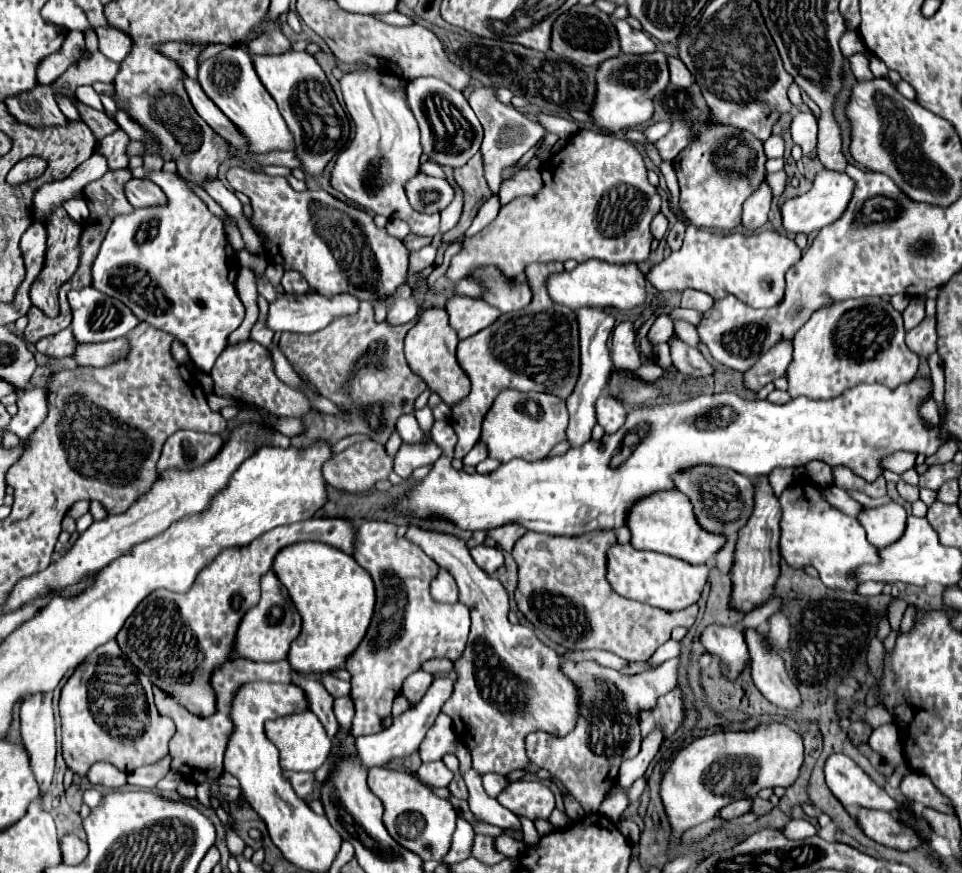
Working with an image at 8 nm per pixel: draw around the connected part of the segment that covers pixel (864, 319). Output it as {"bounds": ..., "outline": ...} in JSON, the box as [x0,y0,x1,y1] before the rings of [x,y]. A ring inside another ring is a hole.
{"bounds":[788,296,918,400],"outline":[[[864,296],[822,306],[792,340],[794,360],[788,366],[790,396],[830,400],[858,384],[878,382],[898,388],[910,382],[918,372],[918,358],[908,350],[904,336],[902,314],[894,310],[890,298]]]}

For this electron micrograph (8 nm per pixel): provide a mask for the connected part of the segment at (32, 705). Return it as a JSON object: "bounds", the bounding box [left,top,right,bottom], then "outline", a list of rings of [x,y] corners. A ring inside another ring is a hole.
{"bounds":[20,692,56,794],"outline":[[[52,692],[38,694],[32,698],[24,698],[20,706],[22,720],[22,738],[30,756],[30,770],[34,772],[36,782],[42,788],[42,794],[48,790],[52,772],[54,772],[54,756],[56,756],[56,736],[54,736],[54,714],[52,714]]]}

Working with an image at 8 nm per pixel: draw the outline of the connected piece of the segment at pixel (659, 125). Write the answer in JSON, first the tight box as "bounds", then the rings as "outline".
{"bounds":[644,122,670,142],"outline":[[[656,122],[656,124],[650,124],[650,126],[644,130],[644,136],[646,136],[650,142],[656,142],[656,140],[662,138],[668,130],[670,130],[670,122]]]}

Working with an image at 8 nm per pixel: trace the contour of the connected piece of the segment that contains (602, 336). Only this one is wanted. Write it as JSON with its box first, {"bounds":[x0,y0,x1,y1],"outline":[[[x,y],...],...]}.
{"bounds":[566,308,614,446],"outline":[[[580,308],[578,310],[578,324],[580,324],[580,380],[576,384],[576,390],[568,398],[566,406],[570,412],[570,424],[568,424],[568,440],[572,446],[580,446],[586,440],[590,440],[592,428],[596,424],[596,414],[594,414],[594,402],[596,398],[606,390],[608,376],[610,376],[610,350],[606,346],[608,336],[614,328],[614,318],[610,314],[602,314],[602,310],[590,310],[590,308]]]}

